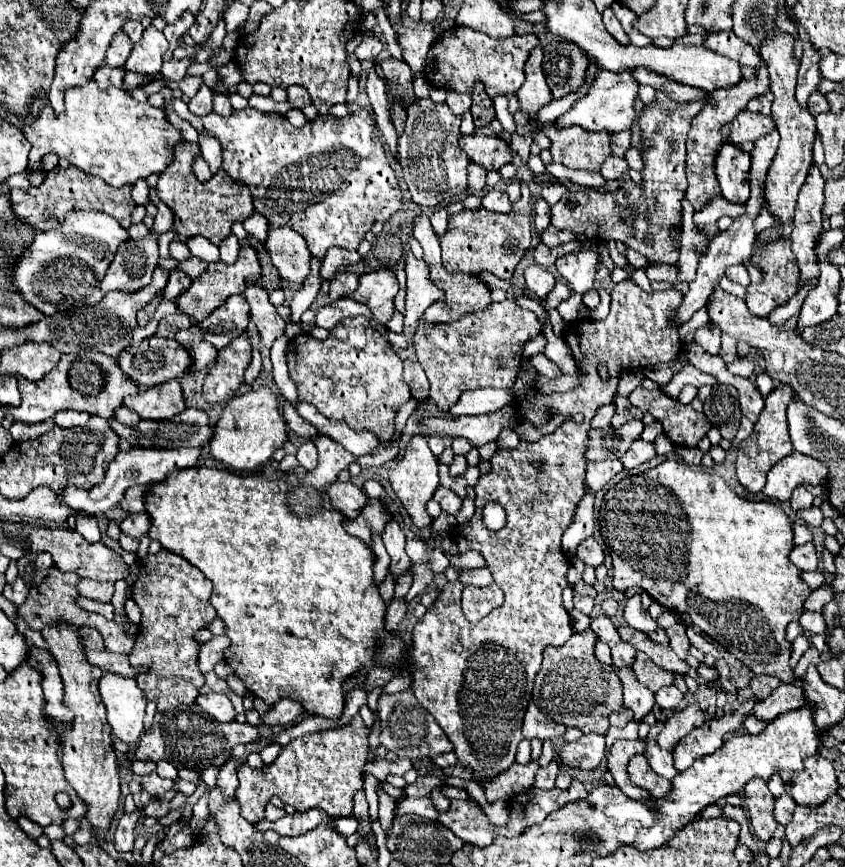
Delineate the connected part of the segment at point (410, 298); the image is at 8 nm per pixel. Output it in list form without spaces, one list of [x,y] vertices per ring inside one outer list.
[[[414,255],[406,257],[406,277],[408,277],[408,291],[406,291],[406,315],[404,327],[412,329],[422,319],[424,311],[438,299],[442,299],[442,291],[432,283],[428,265],[418,261]]]

